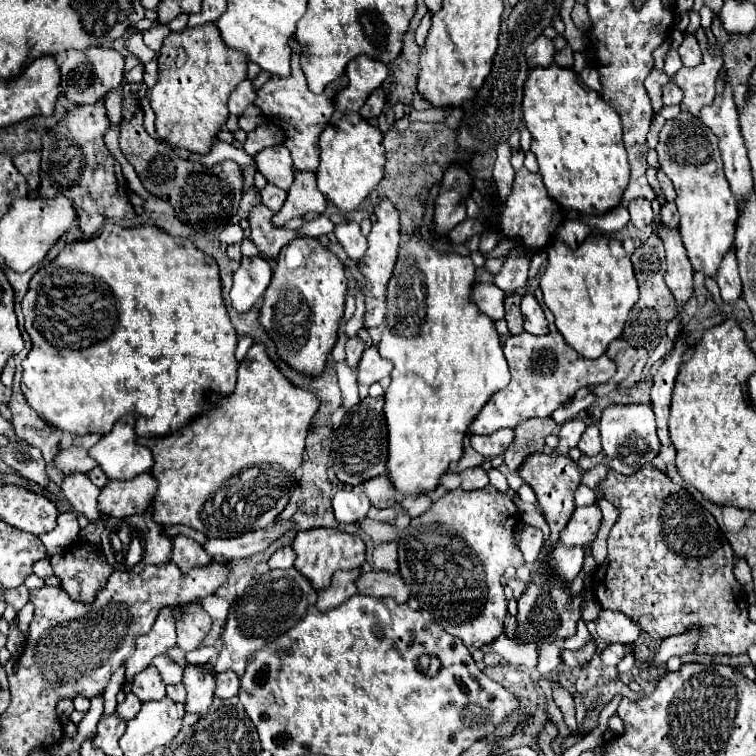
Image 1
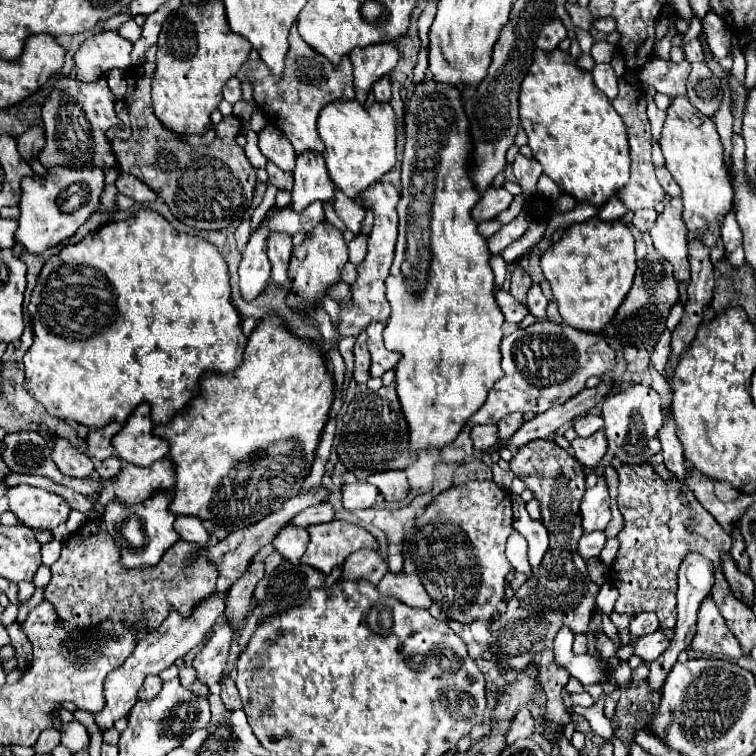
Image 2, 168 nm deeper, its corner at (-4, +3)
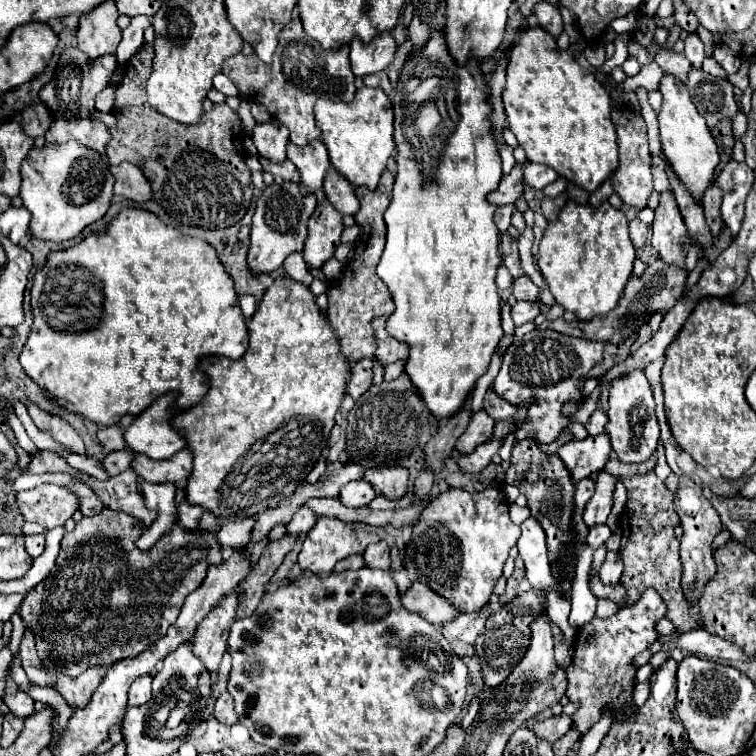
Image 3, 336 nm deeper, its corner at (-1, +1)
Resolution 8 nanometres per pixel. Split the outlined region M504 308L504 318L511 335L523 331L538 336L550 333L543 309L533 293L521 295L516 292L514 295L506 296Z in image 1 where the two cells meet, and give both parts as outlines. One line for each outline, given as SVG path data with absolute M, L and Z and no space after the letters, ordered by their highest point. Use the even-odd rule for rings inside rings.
M518 292L514 295L506 296L504 300L504 318L511 335L517 335L524 331L524 315L521 314L520 310L521 301L522 295Z
M533 293L522 295L520 304L521 314L524 315L524 331L531 335L545 335L550 333L548 321L545 319L543 309Z

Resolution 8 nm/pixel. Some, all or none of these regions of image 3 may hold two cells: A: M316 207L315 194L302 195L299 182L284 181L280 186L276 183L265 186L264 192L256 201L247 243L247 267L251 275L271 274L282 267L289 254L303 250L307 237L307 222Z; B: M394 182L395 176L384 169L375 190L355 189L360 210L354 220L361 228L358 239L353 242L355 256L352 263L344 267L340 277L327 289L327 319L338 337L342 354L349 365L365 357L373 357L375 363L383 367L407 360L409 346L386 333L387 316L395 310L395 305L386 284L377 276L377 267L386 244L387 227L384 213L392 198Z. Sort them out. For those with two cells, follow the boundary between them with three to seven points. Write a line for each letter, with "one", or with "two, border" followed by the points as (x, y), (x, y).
A: one
B: two, border (386, 317), (381, 315), (374, 317), (370, 321), (376, 344), (373, 356)

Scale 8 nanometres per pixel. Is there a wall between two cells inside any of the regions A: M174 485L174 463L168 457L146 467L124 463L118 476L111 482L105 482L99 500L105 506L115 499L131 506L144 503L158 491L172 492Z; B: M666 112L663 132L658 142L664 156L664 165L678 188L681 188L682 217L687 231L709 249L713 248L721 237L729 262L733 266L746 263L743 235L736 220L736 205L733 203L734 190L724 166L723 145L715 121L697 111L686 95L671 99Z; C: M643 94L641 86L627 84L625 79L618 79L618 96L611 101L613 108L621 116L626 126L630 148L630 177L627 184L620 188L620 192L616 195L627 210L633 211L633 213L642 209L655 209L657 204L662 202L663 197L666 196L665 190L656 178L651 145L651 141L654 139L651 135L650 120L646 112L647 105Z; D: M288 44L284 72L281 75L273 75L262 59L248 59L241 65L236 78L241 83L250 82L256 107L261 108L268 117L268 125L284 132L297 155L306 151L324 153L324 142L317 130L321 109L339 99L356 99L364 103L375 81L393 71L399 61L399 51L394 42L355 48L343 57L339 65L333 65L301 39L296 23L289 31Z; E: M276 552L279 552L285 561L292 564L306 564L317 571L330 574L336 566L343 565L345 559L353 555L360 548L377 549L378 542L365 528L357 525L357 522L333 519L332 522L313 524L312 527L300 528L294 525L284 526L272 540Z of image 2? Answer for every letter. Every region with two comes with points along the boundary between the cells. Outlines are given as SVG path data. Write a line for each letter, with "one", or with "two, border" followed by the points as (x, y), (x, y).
A: one
B: two, border (732, 202), (722, 220), (720, 236)
C: one
D: two, border (349, 56), (353, 77), (356, 98)
E: two, border (307, 528), (309, 539), (304, 552), (300, 556), (300, 562)

